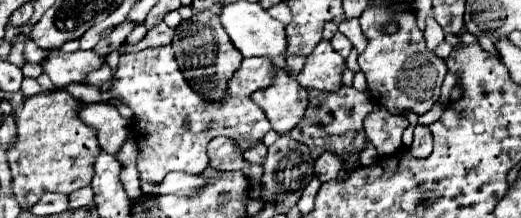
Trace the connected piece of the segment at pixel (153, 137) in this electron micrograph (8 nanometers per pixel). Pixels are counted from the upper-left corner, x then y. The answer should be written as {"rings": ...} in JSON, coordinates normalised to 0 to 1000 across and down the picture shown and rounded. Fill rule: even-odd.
{"rings":[[[303,220],[299,275],[280,294],[269,284],[269,303],[261,303],[257,248],[234,248],[207,431],[219,459],[238,468],[257,514],[257,615],[265,624],[261,651],[269,697],[269,826],[311,835],[330,780],[384,798],[399,761],[395,661],[418,615],[449,633],[464,688],[499,642],[518,596],[518,569],[503,495],[480,459],[480,431],[522,376],[518,330],[522,284],[514,266],[468,266],[438,376],[438,440],[430,440],[422,468],[407,468],[392,459],[376,413],[365,404],[334,275],[330,229]],[[403,560],[407,578],[395,587]]]}

